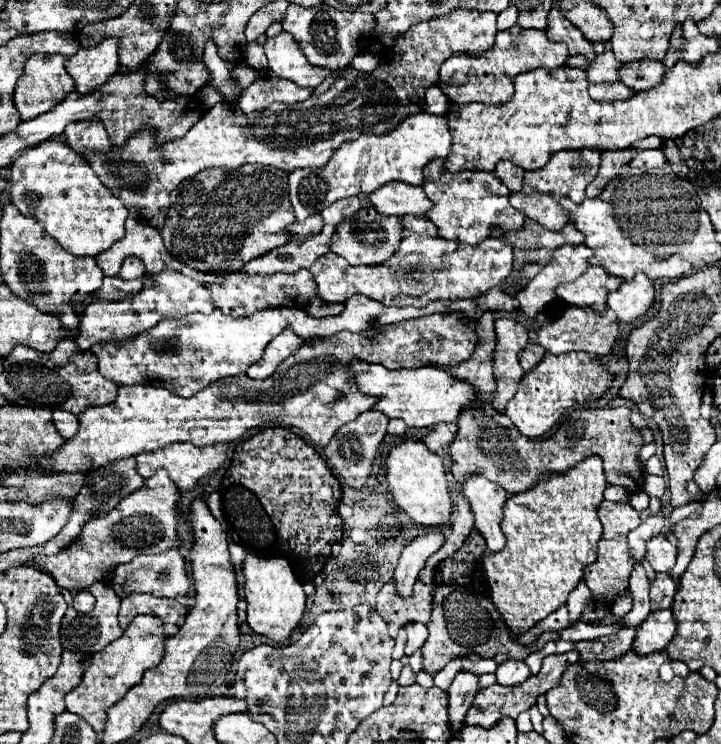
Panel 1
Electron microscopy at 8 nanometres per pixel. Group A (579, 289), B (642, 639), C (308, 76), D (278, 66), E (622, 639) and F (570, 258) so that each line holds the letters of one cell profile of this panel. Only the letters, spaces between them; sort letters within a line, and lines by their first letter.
A
B
C D
E
F

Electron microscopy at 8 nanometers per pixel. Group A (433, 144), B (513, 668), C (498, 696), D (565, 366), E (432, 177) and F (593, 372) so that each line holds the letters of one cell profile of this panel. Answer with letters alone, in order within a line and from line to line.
A
B
C
D F
E

